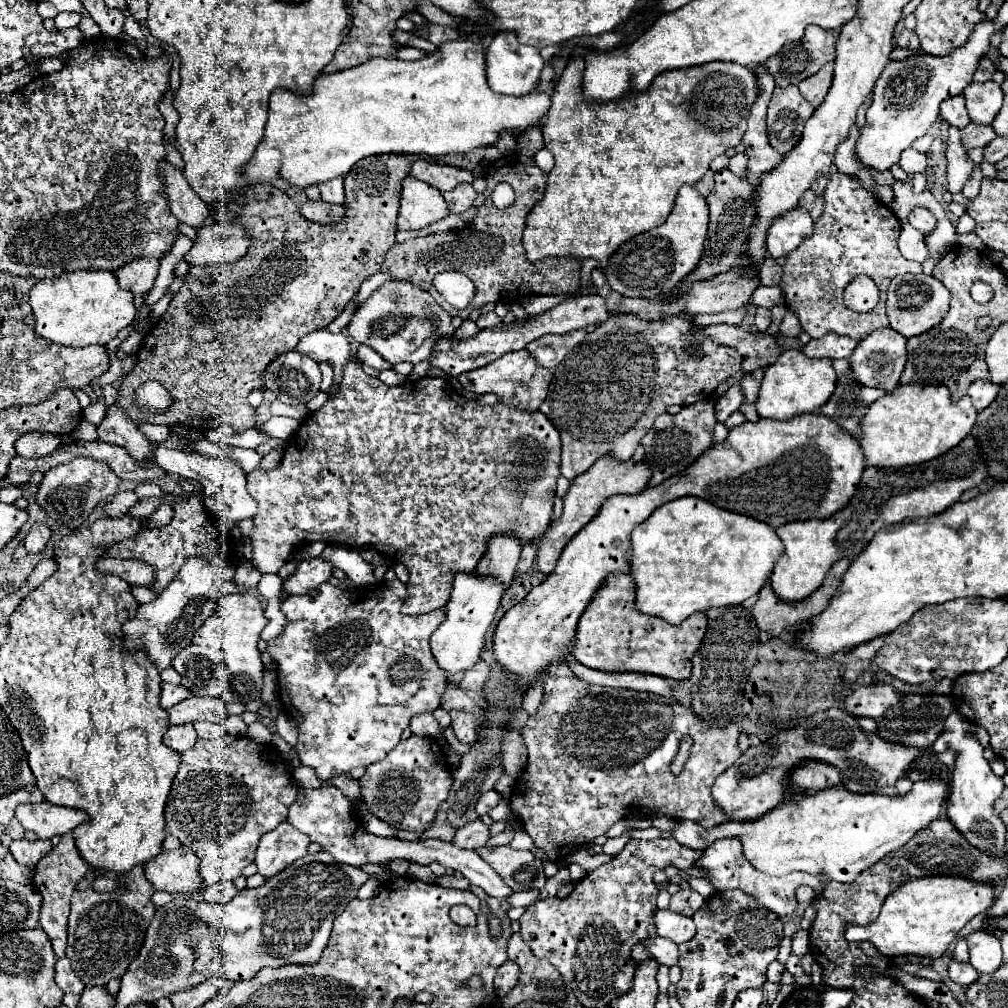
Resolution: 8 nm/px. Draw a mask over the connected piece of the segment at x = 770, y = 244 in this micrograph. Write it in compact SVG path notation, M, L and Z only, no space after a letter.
M794 208L794 212L786 212L786 216L778 216L766 234L766 250L772 258L782 258L794 248L802 244L804 238L812 234L812 218L808 210Z

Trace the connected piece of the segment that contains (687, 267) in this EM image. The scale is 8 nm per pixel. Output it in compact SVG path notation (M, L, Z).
M682 186L678 190L674 210L666 218L666 222L656 226L656 228L652 228L652 230L648 230L648 232L642 232L642 234L634 236L628 242L624 242L610 256L608 266L602 268L602 274L606 276L608 286L612 290L620 292L622 296L630 296L630 298L658 298L662 294L668 294L674 286L678 286L696 268L696 264L698 264L698 260L702 256L706 230L708 230L708 204L706 204L706 198L694 186Z

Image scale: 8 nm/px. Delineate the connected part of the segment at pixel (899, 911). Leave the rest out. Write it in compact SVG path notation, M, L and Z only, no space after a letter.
M928 876L912 880L892 892L876 922L868 926L848 926L848 942L872 942L876 950L884 956L904 956L918 954L928 958L940 958L956 934L970 922L976 914L986 912L994 902L994 886L990 882L974 882L968 878L950 876Z

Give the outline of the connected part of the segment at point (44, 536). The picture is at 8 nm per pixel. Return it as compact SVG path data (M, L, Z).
M34 524L34 526L30 528L26 540L24 540L24 546L26 546L28 552L38 554L38 552L44 550L44 546L46 546L48 540L50 540L50 536L52 536L52 532L50 532L50 528L48 528L46 524Z

